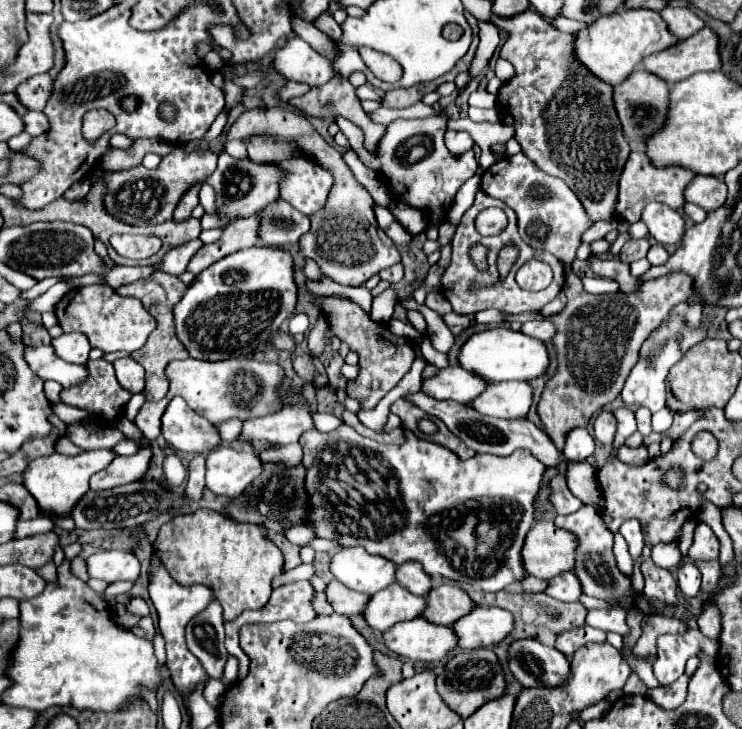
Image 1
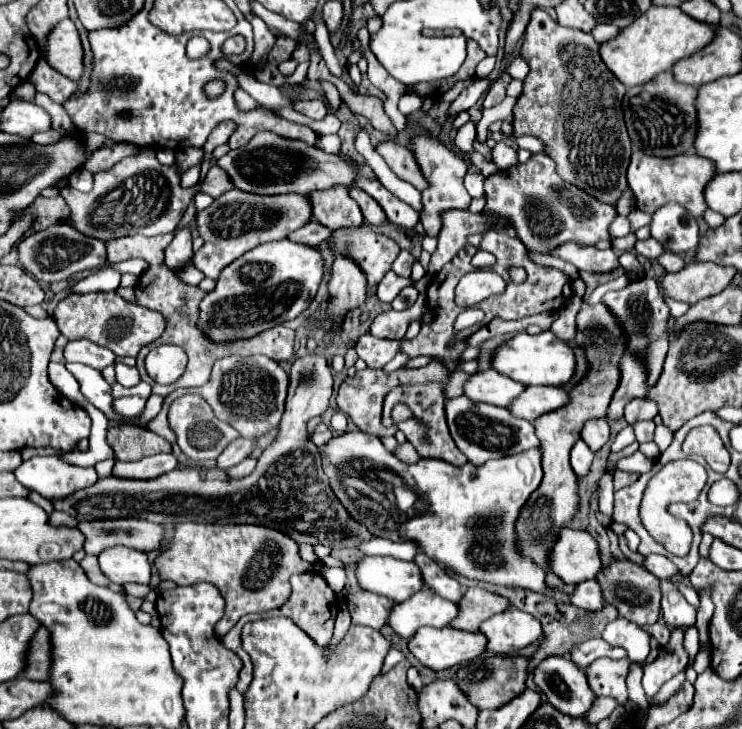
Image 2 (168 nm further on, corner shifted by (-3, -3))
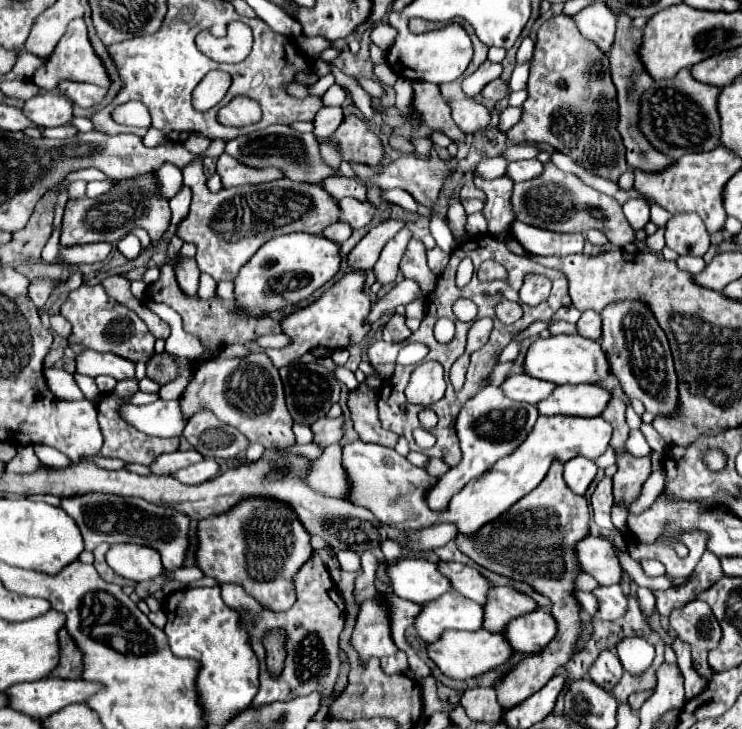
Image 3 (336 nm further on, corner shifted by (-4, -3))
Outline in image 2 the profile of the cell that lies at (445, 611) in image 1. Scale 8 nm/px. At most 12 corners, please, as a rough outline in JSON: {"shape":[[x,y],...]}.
{"shape":[[468,588],[450,626],[476,632],[506,608],[506,598]]}

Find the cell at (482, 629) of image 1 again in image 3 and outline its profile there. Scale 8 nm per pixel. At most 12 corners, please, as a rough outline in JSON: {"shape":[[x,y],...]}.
{"shape":[[535,610],[503,634],[517,652],[539,654],[557,634],[557,620]]}

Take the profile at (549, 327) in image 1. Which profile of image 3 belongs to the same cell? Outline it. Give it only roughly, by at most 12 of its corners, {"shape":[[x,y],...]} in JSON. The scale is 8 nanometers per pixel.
{"shape":[[583,312],[577,328],[585,338],[601,338],[601,316]]}

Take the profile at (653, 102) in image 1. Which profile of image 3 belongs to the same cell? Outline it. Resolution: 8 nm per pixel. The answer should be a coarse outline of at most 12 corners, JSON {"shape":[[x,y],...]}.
{"shape":[[689,68],[641,98],[641,130],[671,158],[721,144],[721,88]]}

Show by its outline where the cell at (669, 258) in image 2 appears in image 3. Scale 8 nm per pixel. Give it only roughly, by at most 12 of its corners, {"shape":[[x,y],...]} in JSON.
{"shape":[[679,256],[677,266],[691,274],[705,268],[705,260]]}

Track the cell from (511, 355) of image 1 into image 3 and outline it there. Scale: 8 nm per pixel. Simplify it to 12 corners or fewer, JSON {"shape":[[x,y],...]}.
{"shape":[[549,336],[531,344],[529,376],[601,382],[611,370],[597,340]]}

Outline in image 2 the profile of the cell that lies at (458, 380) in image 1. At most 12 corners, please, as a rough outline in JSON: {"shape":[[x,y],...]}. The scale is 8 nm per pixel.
{"shape":[[478,370],[464,382],[472,402],[508,406],[522,384],[496,370]]}

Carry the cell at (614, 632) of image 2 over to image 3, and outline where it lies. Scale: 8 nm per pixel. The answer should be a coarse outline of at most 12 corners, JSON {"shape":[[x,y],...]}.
{"shape":[[625,638],[617,654],[631,676],[651,666],[655,648],[643,638]]}

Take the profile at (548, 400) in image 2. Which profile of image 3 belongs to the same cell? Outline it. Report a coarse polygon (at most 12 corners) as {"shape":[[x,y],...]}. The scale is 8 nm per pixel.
{"shape":[[599,384],[557,386],[539,414],[601,416],[611,392]]}

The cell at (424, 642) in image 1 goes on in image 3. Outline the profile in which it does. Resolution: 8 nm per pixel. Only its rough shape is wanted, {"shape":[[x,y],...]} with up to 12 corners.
{"shape":[[453,630],[427,654],[445,676],[481,676],[515,650],[503,634]]}

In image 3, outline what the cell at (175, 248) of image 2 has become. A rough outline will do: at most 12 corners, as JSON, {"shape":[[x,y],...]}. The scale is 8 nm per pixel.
{"shape":[[177,258],[175,272],[181,290],[197,298],[199,270],[195,260]]}

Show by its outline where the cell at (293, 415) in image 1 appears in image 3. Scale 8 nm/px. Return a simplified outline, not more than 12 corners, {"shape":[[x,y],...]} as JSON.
{"shape":[[215,460],[177,470],[171,476],[185,484],[197,484],[219,472]]}

